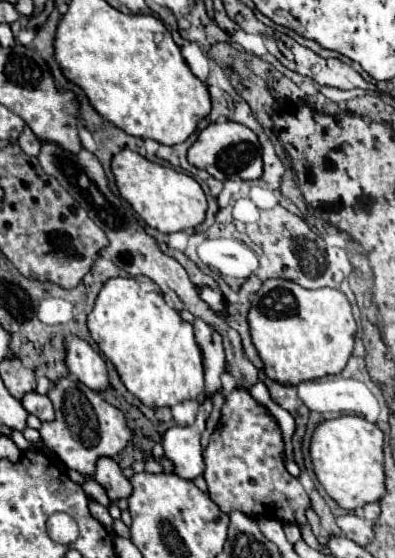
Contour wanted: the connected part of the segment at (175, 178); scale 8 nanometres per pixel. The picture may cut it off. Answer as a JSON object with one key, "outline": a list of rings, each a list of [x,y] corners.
{"outline":[[[123,149],[121,153],[117,153],[113,157],[111,169],[115,173],[121,195],[131,203],[137,215],[145,219],[149,227],[159,229],[161,233],[175,233],[175,231],[195,229],[199,223],[205,221],[207,199],[201,185],[193,177],[173,167],[151,163],[143,155],[133,153],[131,149]]]}

